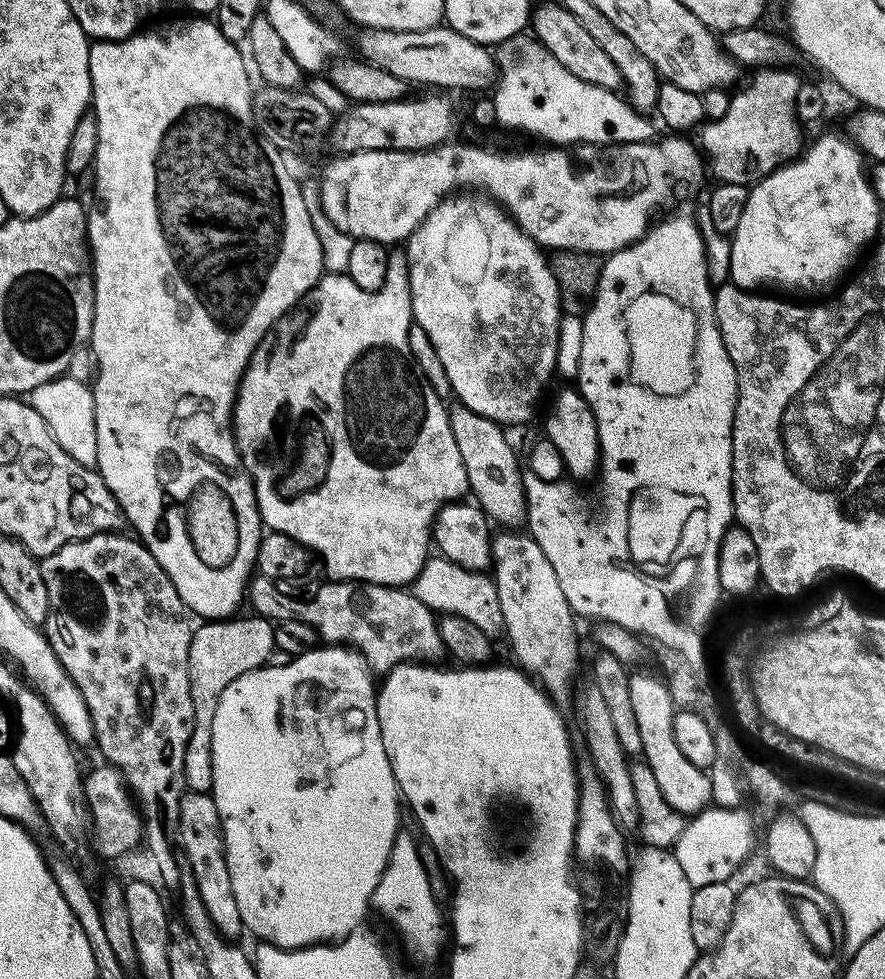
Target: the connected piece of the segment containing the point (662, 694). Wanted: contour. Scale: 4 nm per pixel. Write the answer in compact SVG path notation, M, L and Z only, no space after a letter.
M633 671L629 686L631 709L634 710L639 737L642 738L642 760L650 766L654 782L658 782L658 790L662 790L662 798L666 798L676 812L695 814L704 811L712 804L712 778L705 769L689 762L682 750L678 750L678 742L674 742L674 718L678 705L672 701L671 690L648 672Z

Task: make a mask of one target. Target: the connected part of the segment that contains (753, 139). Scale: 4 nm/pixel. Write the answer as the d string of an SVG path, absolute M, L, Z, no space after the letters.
M784 66L762 67L751 75L752 81L741 92L731 93L732 101L726 114L722 114L722 118L717 120L708 120L698 132L698 147L706 157L711 179L713 176L713 181L721 184L756 184L769 172L778 170L783 164L796 159L806 144L806 140L800 137L802 125L796 117L796 95L798 86L802 83L801 77L796 77L792 70Z

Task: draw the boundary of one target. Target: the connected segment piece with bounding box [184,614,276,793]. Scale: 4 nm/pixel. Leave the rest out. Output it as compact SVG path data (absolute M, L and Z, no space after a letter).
M255 614L247 615L204 622L201 623L201 628L199 625L192 633L188 673L190 702L194 702L194 730L190 734L190 742L186 742L184 767L184 782L189 792L212 791L212 727L214 710L218 710L218 698L222 698L222 690L226 690L226 686L230 686L234 678L242 678L242 674L250 674L250 670L265 667L276 646L276 629L273 621Z

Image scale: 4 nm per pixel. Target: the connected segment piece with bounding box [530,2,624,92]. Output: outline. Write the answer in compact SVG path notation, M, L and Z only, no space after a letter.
M537 3L532 9L530 28L535 39L544 45L547 52L554 54L554 58L558 58L558 62L562 62L562 66L566 66L566 70L574 74L574 78L582 78L582 82L602 86L611 92L616 92L623 85L622 74L618 66L610 62L610 54L602 50L600 43L591 36L590 30L586 30L586 26L582 26L582 22L578 22L578 18L574 18L574 14L563 3Z

